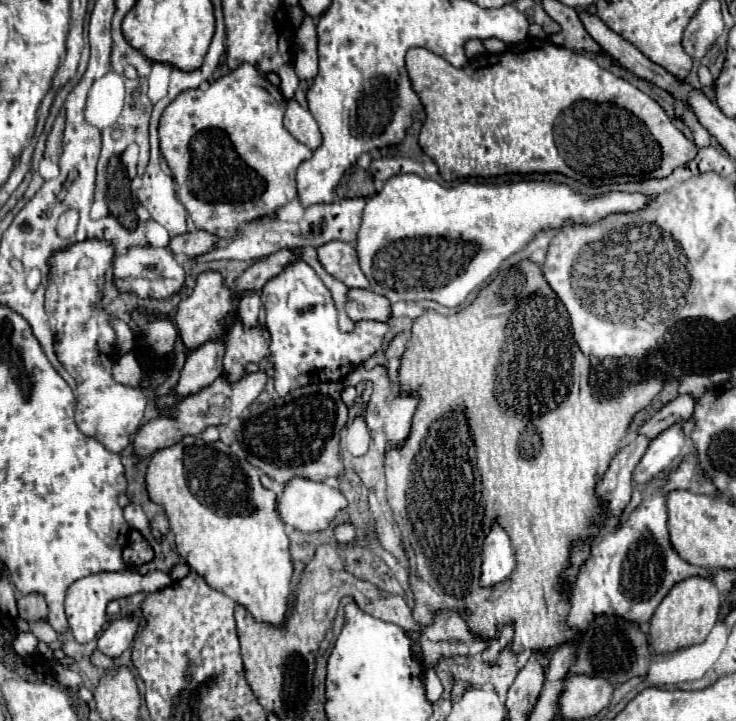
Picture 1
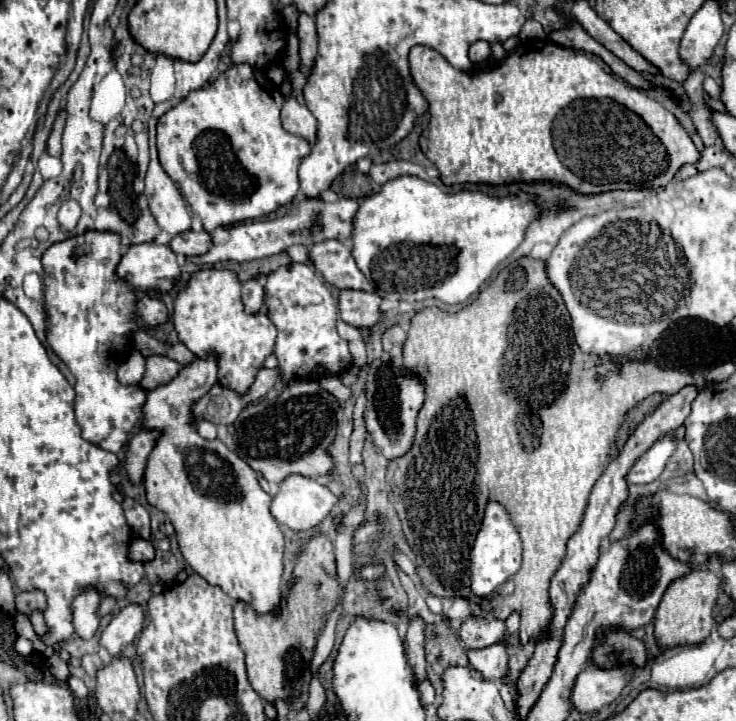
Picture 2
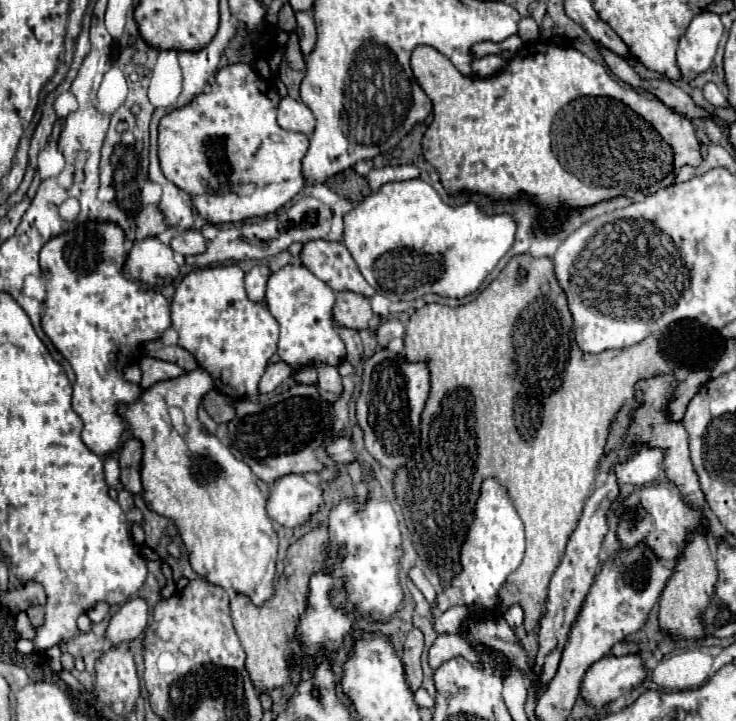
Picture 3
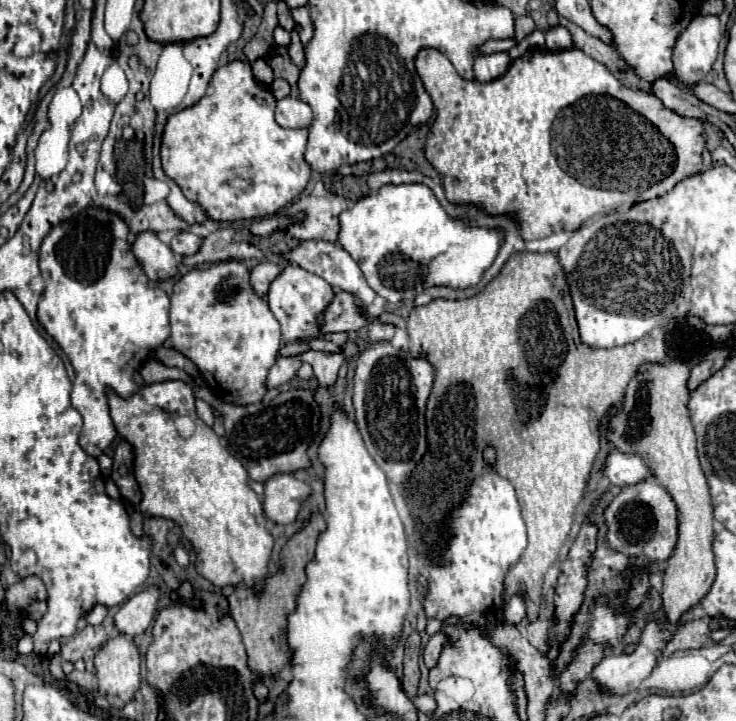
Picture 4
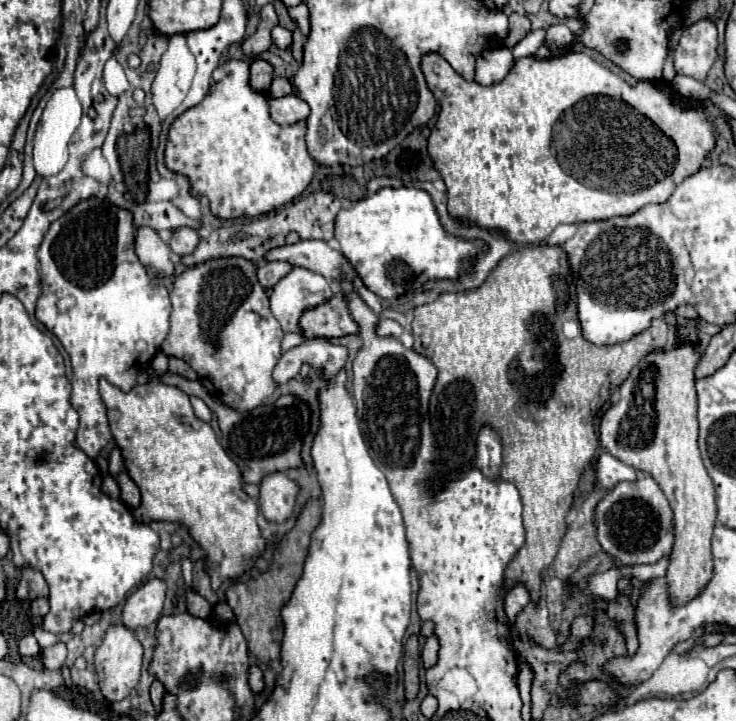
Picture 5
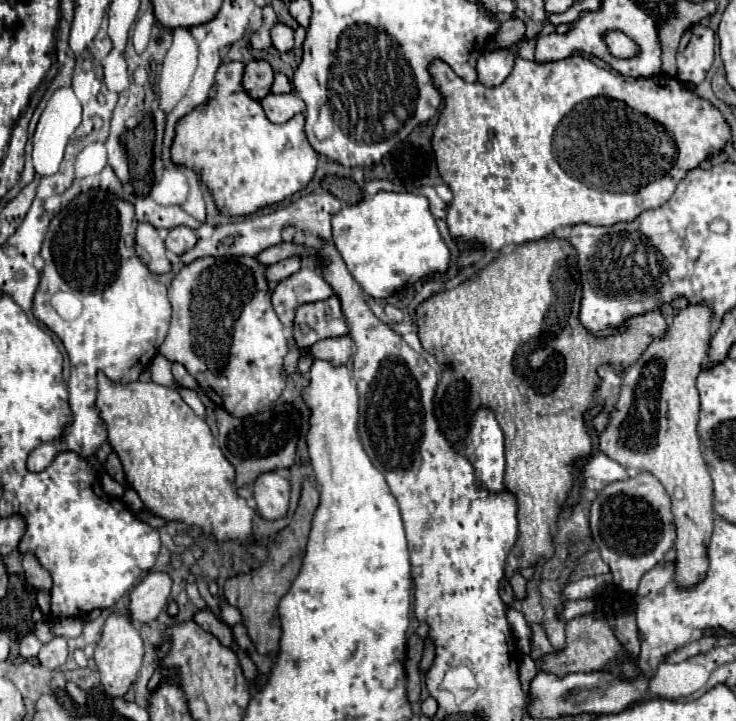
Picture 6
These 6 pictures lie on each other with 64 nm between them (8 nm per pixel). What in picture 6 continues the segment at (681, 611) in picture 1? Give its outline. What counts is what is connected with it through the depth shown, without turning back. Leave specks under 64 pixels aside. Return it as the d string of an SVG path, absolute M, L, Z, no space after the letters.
M688 304L684 310L674 314L672 326L664 332L662 338L654 338L650 346L644 350L640 360L636 360L624 376L624 388L620 392L616 412L612 414L612 424L600 434L600 452L618 462L624 468L634 468L638 472L654 474L666 492L672 498L672 512L678 530L676 538L676 580L682 586L696 584L704 572L708 570L708 540L712 536L712 480L708 474L708 466L700 452L700 440L696 434L698 424L698 388L696 378L702 370L702 364L708 358L710 338L712 338L714 312L708 304Z

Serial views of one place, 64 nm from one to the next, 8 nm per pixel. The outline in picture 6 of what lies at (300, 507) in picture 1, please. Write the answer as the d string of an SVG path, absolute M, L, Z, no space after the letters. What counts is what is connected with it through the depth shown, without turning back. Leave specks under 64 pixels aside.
M264 472L252 484L256 512L264 520L278 520L288 510L290 500L290 484L276 472Z

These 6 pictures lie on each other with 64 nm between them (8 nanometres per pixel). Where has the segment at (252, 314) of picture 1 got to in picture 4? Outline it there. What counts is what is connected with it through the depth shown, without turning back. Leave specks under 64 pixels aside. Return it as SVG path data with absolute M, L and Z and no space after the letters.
M262 264L254 266L252 272L252 288L256 288L256 292L260 292L260 296L268 294L268 288L272 284L272 280L282 272L284 268L280 264L272 264L272 268L262 268Z

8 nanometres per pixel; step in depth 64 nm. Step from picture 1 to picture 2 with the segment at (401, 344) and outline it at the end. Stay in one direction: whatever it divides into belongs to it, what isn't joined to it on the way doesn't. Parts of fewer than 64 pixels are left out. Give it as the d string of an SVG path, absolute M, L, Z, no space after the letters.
M398 324L390 326L390 328L382 334L382 346L384 346L386 352L390 352L390 348L392 348L394 342L400 342L400 344L402 344L404 340L406 340L406 330L404 330L402 326L398 326Z

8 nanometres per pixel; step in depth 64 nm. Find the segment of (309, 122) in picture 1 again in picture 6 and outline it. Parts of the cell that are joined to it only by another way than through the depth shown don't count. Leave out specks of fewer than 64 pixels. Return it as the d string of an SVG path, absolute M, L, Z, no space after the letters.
M268 94L266 98L260 100L264 114L270 122L274 124L284 124L288 122L296 112L304 112L304 102L294 94Z

